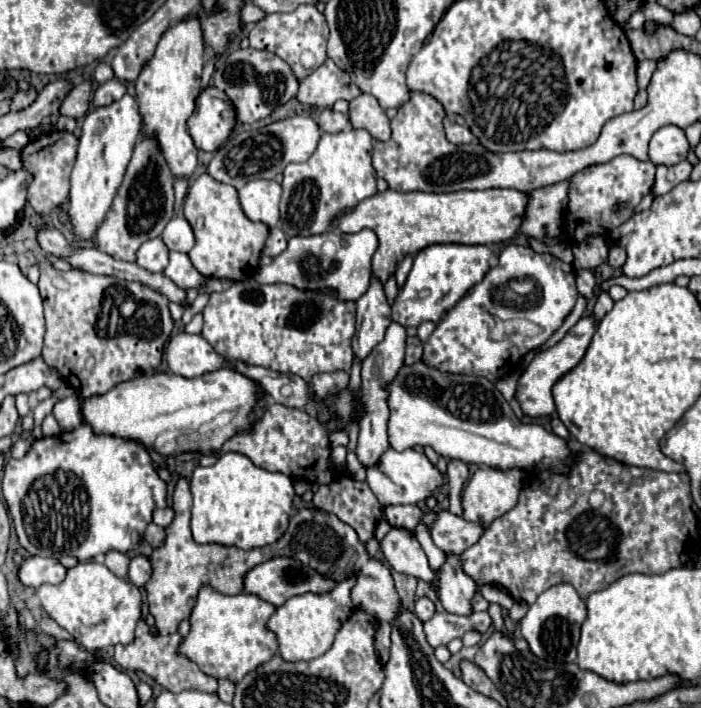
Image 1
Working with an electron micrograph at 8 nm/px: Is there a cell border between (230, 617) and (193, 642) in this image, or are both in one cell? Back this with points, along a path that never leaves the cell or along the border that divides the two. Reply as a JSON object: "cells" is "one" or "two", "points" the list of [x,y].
{"cells":"one","points":[[202,641]]}

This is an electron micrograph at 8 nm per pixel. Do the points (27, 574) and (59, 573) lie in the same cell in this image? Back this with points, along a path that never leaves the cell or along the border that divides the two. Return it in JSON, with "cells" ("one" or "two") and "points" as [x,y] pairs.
{"cells":"one","points":[[37,575],[54,568]]}

